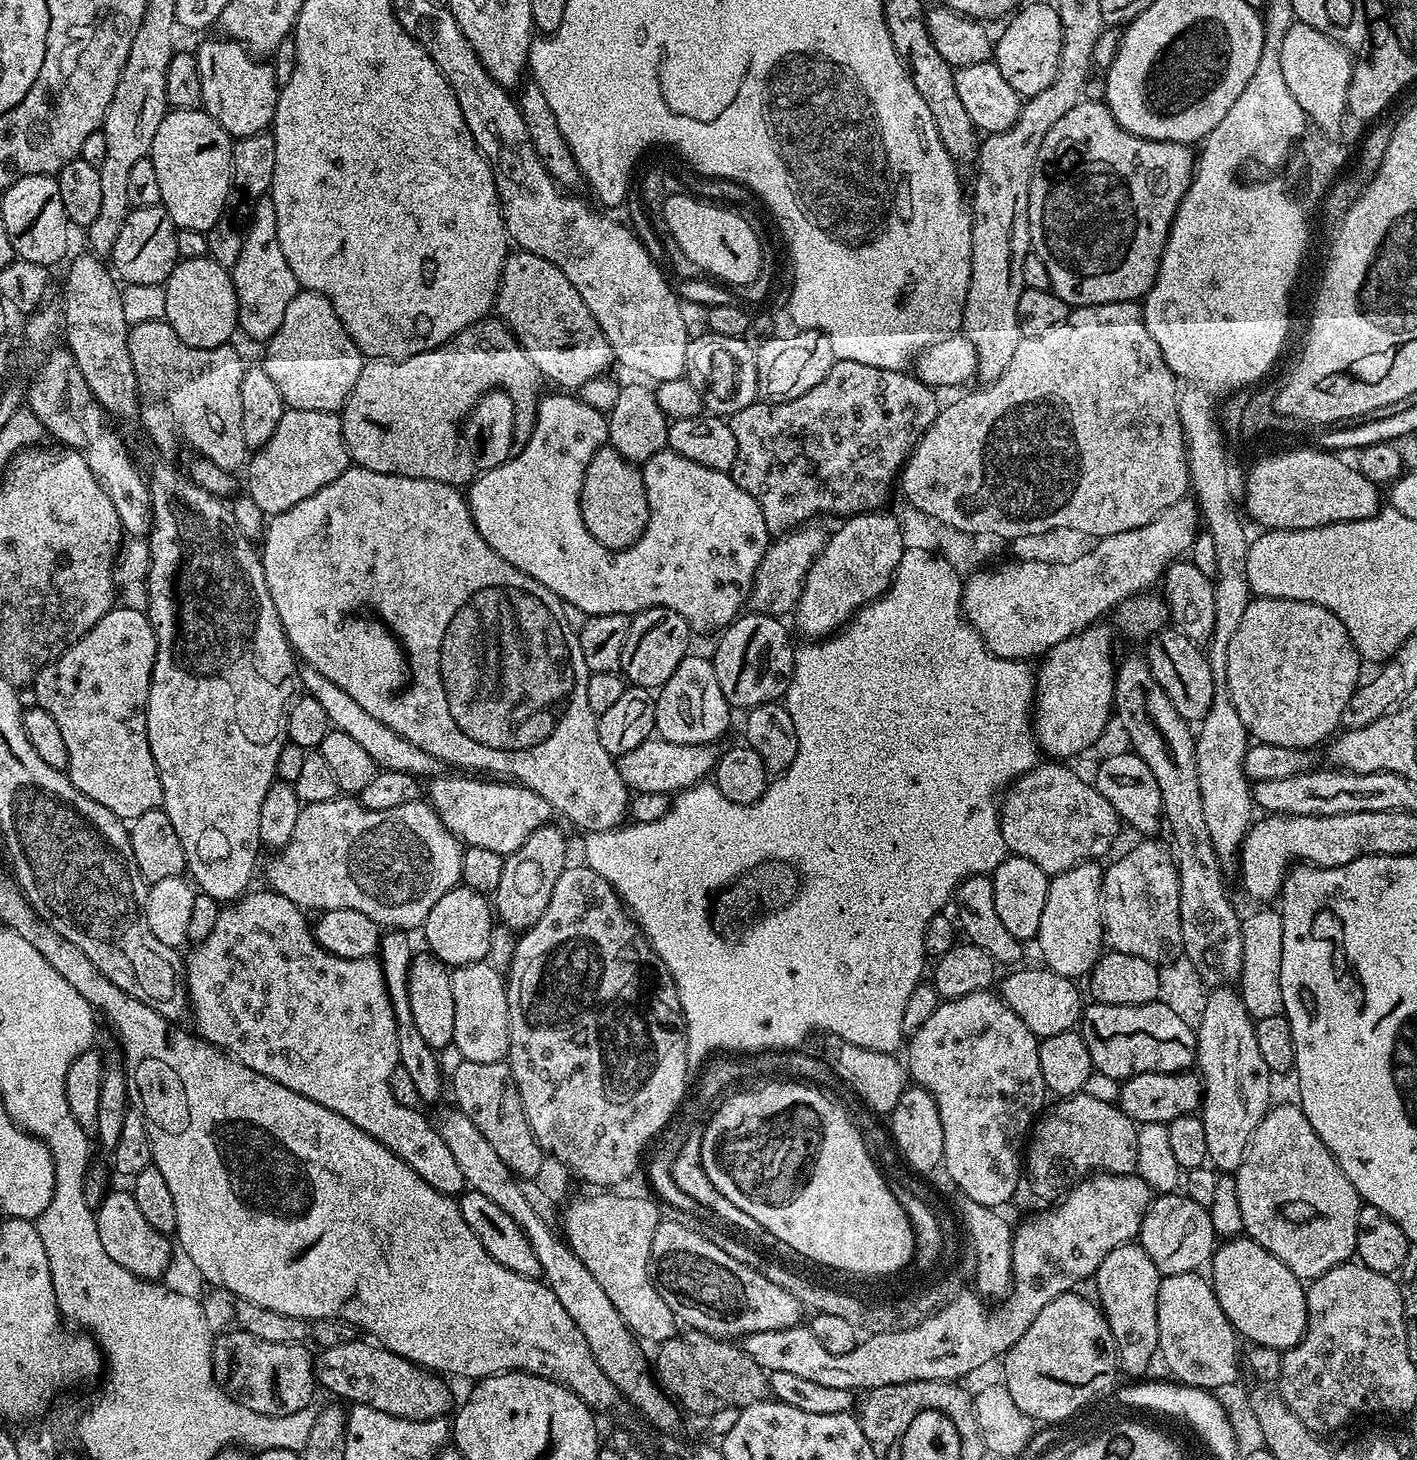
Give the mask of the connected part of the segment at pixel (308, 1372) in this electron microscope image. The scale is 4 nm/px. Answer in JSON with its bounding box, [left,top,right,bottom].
[212,1331,318,1416]

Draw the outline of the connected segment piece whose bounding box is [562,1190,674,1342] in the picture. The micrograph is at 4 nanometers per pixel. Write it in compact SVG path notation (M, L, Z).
M600 1190L597 1196L584 1196L568 1209L563 1209L562 1235L574 1254L582 1258L582 1266L594 1274L598 1286L606 1290L606 1298L614 1302L614 1310L622 1314L626 1326L641 1341L661 1342L674 1333L674 1317L670 1306L658 1294L650 1271L654 1230L662 1219L661 1205L644 1196L619 1196L616 1190Z

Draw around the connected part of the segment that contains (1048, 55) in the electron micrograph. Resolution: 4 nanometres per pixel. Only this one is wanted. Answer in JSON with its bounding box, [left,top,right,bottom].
[994,3,1062,98]

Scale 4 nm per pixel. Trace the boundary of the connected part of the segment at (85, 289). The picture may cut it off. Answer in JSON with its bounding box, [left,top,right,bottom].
[62,255,140,421]

